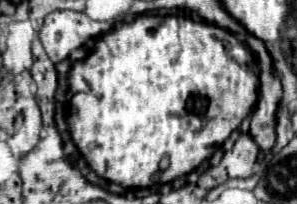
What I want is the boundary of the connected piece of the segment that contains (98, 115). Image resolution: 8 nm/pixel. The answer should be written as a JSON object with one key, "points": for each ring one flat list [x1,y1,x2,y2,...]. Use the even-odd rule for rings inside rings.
{"points":[[137,16,133,22,121,24,115,30,107,32,97,42,93,54,89,54,83,60,77,60,71,66,71,70,69,70,69,90,67,90,67,96,69,96,67,124,69,124,71,138,75,142,75,146,79,148,79,152,85,156,91,170,95,170,95,174,103,180,121,184,123,188,147,188,147,186,151,186,151,180,171,182,171,180,175,180,183,174,189,174,203,160,207,160,223,144,223,140,227,140,229,134,239,128,243,118,249,116,249,112,253,110,253,106,257,102,257,78,255,78,252,64,253,55,247,46,241,44,235,34,231,34,228,30,219,28,219,26,213,26,213,24,205,21,189,20,189,18,183,18,183,16,165,16,165,18],[165,156,167,156,167,168,161,168,161,160]]}

